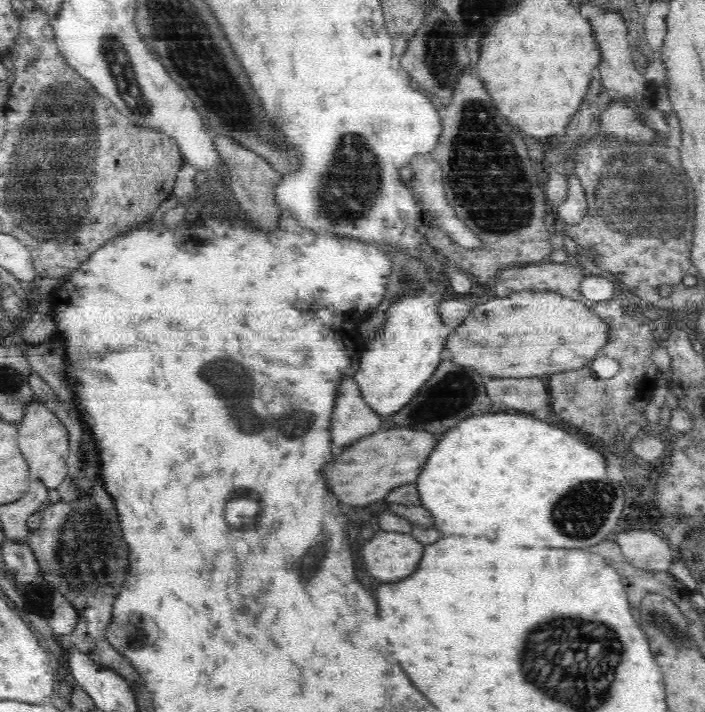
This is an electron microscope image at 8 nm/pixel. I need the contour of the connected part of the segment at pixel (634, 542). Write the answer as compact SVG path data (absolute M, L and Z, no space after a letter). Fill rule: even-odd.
M625 530L611 539L619 544L622 558L638 568L666 572L676 558L669 541L652 530Z

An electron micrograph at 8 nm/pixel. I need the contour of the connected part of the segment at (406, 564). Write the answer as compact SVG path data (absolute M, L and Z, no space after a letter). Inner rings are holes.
M378 531L362 546L366 572L382 582L410 576L419 564L422 544L406 533Z

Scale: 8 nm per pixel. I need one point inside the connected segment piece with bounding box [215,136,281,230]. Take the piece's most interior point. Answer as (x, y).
(251, 180)

